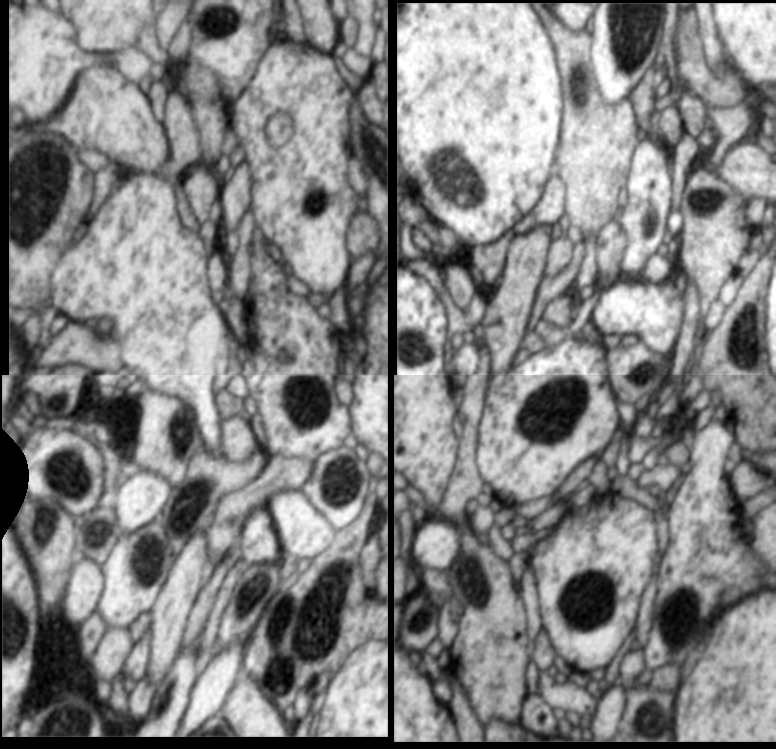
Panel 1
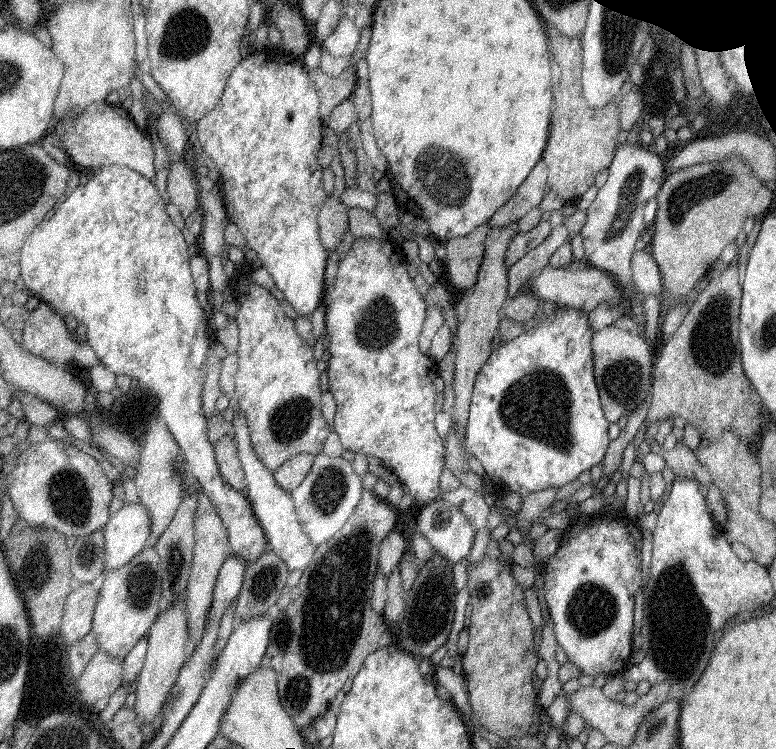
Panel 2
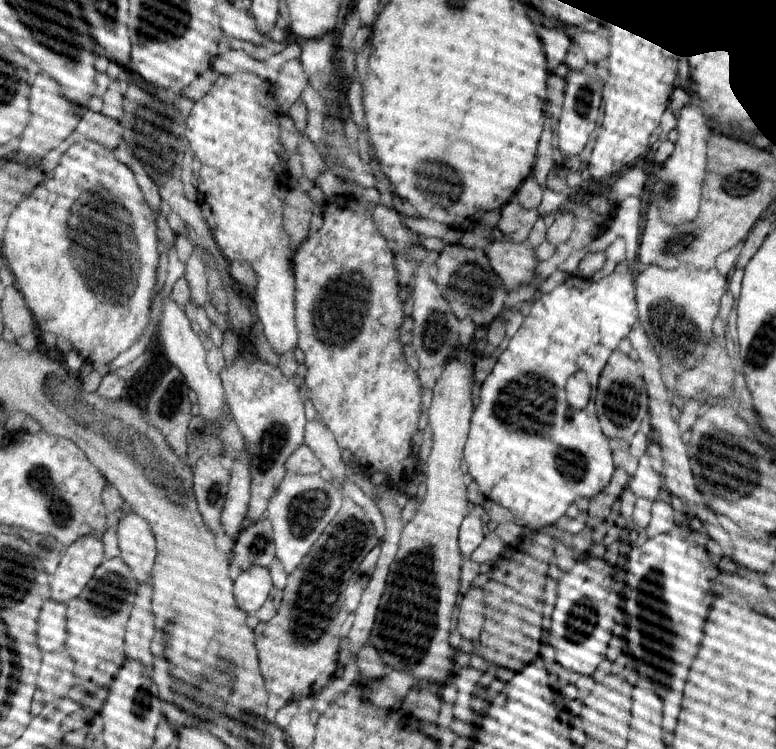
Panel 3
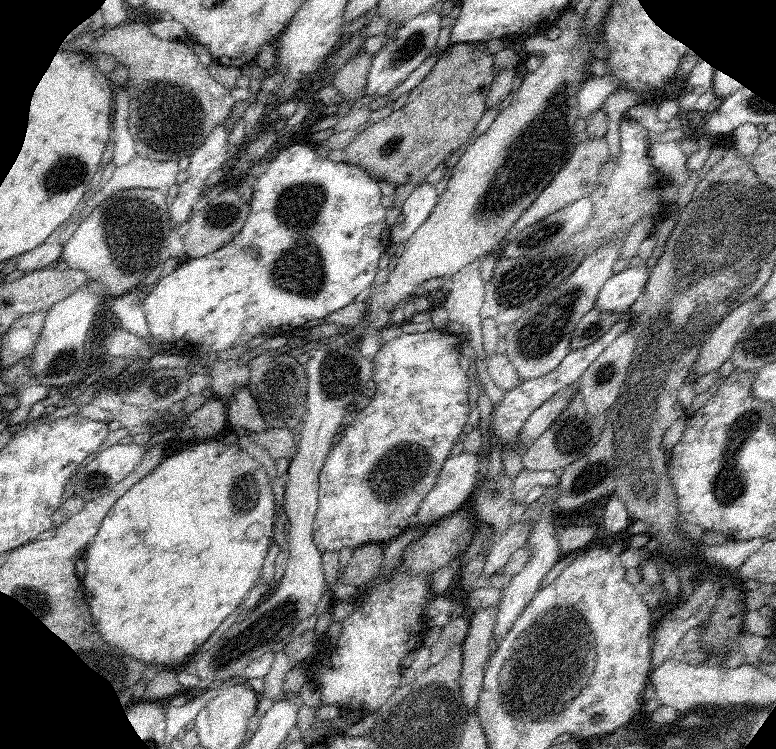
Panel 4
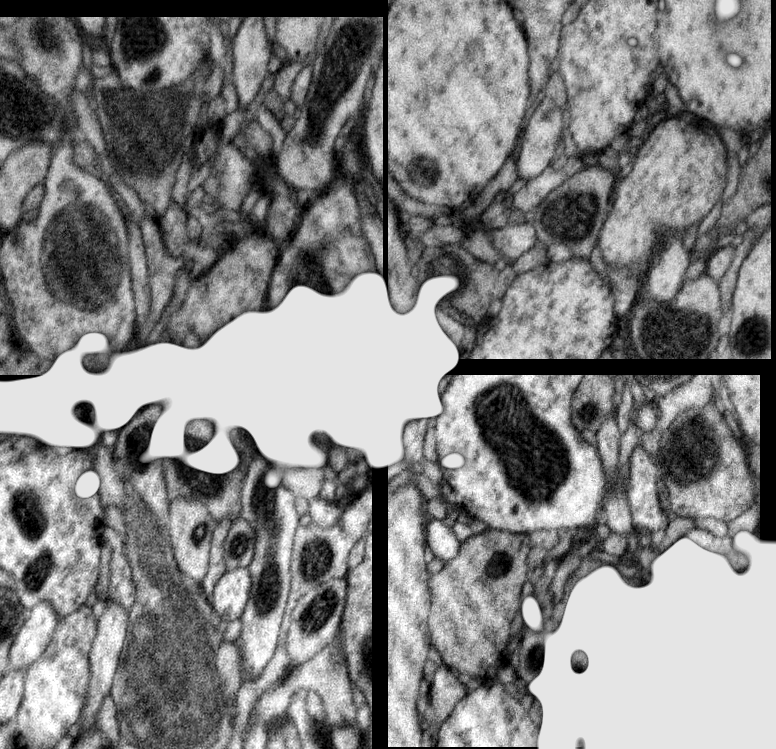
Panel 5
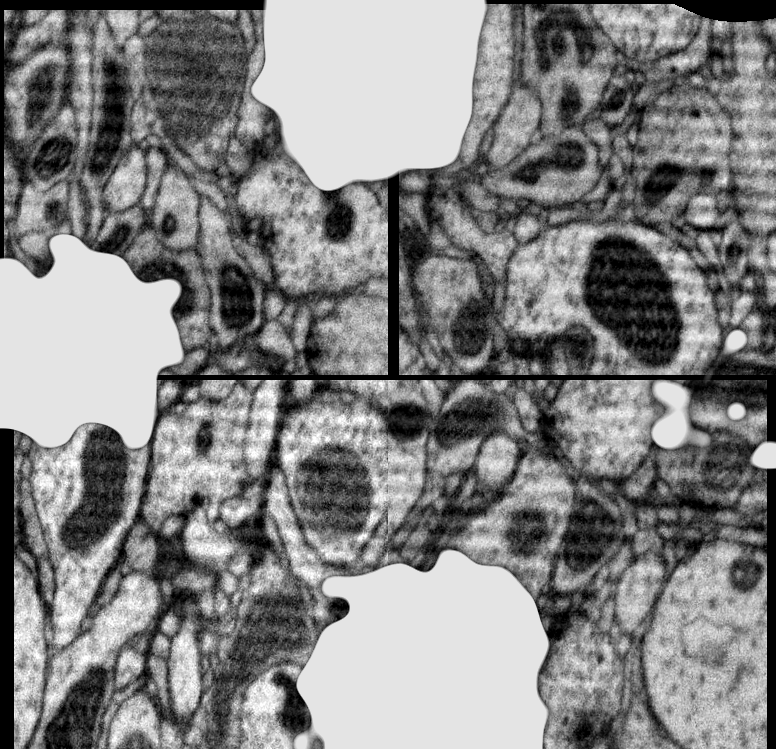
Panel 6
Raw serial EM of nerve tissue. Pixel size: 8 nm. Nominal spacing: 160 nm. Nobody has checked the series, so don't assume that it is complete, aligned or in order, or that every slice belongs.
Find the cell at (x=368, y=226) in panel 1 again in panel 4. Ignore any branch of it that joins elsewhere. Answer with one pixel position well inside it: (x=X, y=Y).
(x=364, y=561)

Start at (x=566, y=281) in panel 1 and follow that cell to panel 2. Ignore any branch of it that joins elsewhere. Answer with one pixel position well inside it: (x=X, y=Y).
(x=528, y=266)

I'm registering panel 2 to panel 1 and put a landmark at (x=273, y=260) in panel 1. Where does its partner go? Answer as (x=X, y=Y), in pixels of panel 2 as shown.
(x=261, y=260)

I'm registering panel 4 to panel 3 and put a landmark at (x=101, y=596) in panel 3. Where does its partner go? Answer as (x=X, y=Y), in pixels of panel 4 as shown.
(x=762, y=343)

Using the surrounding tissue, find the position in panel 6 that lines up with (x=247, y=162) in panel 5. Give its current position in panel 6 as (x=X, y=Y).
(x=165, y=599)

